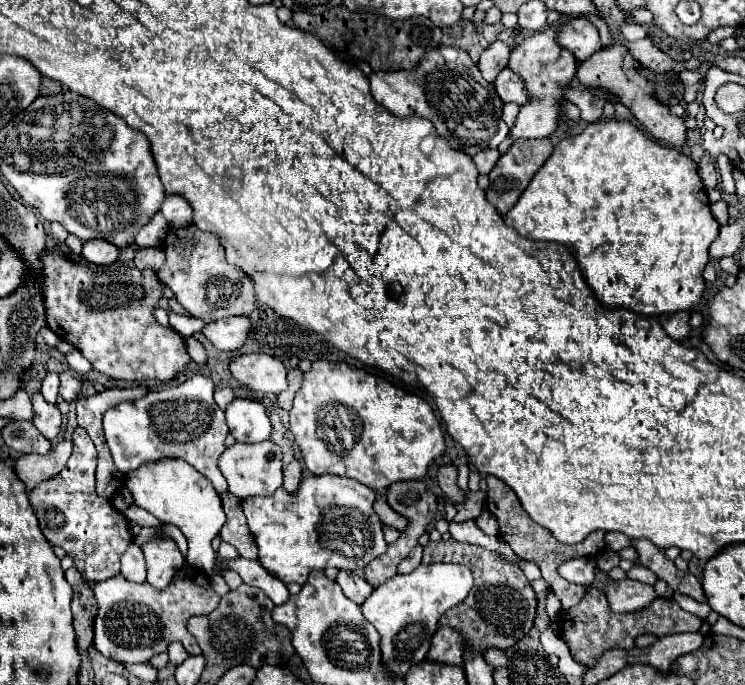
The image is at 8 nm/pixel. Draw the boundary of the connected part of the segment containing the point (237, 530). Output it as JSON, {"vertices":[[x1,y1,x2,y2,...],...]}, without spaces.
{"vertices":[[224,493,222,507,224,507,226,517,228,517,222,531,220,531,222,541,234,545,236,551,240,553,240,557,258,559,258,547,254,543,254,535,248,529,246,515,240,507,240,499,236,499,232,493]]}

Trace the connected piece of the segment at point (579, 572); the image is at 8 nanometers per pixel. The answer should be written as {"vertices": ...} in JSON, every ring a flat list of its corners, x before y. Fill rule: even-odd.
{"vertices":[[592,557,570,559,560,567,560,575,578,585,590,585,596,577,596,561]]}

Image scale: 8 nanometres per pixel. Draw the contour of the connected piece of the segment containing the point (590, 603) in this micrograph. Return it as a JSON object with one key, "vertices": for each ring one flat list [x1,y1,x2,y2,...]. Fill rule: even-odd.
{"vertices":[[588,587,584,593,584,599,572,607,570,611,562,611,560,613,560,635,562,641,568,645,570,655,586,665,596,665,596,659,600,659,600,655,608,649,616,649,616,647,626,647,632,649,634,647,634,639,638,635,644,633,654,633,658,637,664,635,672,635,672,633,688,633,688,631,698,631,702,625,702,619,686,613,674,599,662,599,658,597,652,605,648,605,642,611,636,613,614,613,608,607,608,599,606,593,602,589,596,587]]}

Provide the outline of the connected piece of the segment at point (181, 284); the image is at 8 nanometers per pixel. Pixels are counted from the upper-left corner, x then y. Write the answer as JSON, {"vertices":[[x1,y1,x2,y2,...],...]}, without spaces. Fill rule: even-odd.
{"vertices":[[170,229,164,239,166,263,158,269,158,275,166,287,176,293,178,303,190,311,192,317,204,319,206,323,218,321,230,315,250,315,258,309,258,299,250,275,240,267,230,265,224,257,224,247,216,235,196,229]]}

